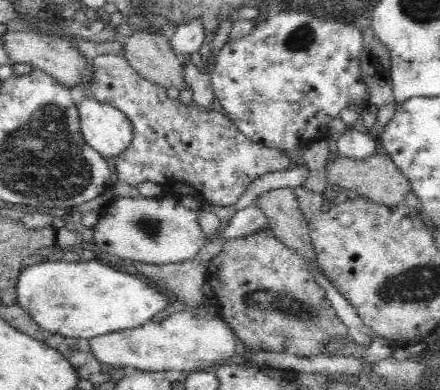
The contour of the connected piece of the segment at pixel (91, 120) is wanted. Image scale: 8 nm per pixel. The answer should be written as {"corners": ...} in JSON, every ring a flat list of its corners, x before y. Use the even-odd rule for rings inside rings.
{"corners":[[92,98,84,99,76,107,86,143,103,157,119,156,130,145,133,125,119,109]]}

